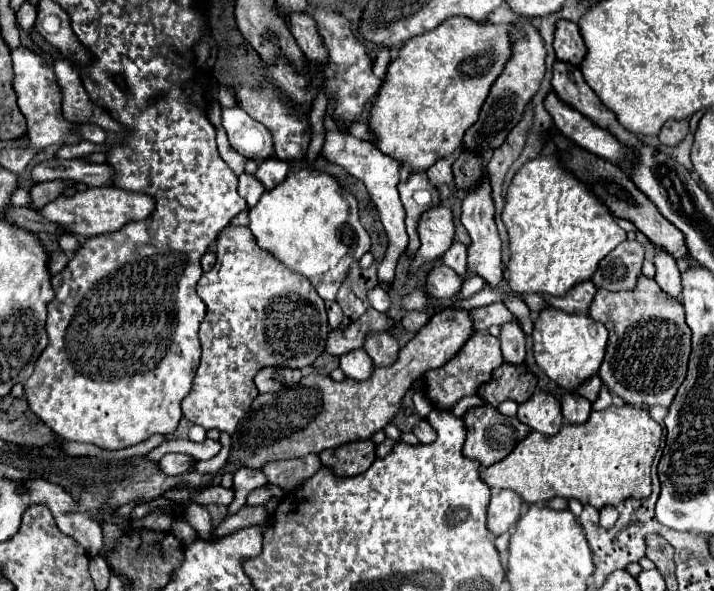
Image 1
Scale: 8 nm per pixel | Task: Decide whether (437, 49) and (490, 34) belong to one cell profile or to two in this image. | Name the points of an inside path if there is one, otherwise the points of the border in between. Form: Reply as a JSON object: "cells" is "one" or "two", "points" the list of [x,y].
{"cells":"one","points":[[444,44]]}

